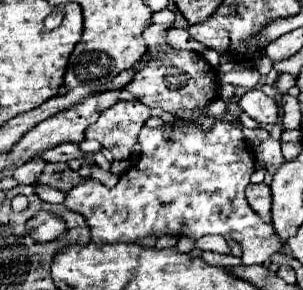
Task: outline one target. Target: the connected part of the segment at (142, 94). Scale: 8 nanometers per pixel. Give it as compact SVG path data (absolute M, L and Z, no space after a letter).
M151 24L143 32L151 60L146 66L140 66L134 80L128 84L128 92L150 108L162 108L174 114L176 126L184 126L184 122L194 122L196 126L200 126L200 130L210 130L214 118L206 116L204 110L220 96L218 72L204 60L202 54L190 50L176 50L164 43L165 32L172 27L174 25Z

